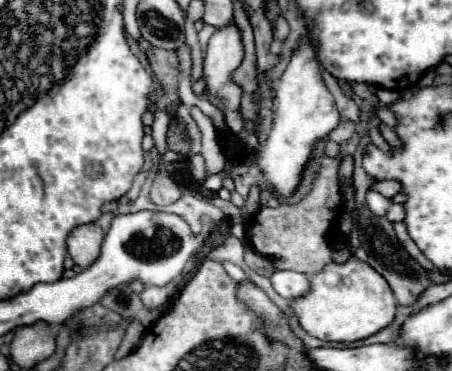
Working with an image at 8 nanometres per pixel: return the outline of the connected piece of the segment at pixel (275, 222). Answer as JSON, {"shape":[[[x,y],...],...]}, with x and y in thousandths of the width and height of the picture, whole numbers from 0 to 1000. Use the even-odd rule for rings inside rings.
{"shape":[[[715,426],[715,453],[692,496],[692,512],[662,550],[622,550],[613,561],[577,561],[564,577],[564,604],[555,609],[555,658],[564,679],[595,695],[608,728],[653,728],[670,739],[701,739],[719,712],[737,701],[737,674],[719,647],[737,588],[746,582],[746,555],[754,544],[750,507],[750,426]]]}

